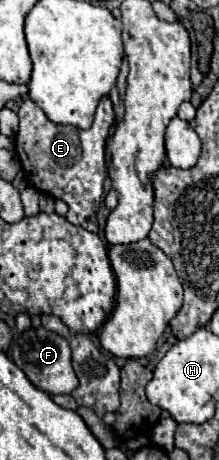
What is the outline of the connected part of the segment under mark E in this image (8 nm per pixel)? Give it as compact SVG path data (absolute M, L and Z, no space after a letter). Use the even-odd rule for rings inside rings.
M102 97L96 119L90 129L78 129L74 125L56 125L52 123L44 111L30 99L26 99L20 109L20 129L16 133L16 153L22 163L22 169L28 173L30 183L54 199L62 199L68 205L66 219L72 225L84 223L88 217L92 217L100 205L102 199L102 187L106 177L106 137L110 133L110 127L114 125L114 109L110 97ZM72 179L78 179L82 183L84 191L68 191L68 185Z

